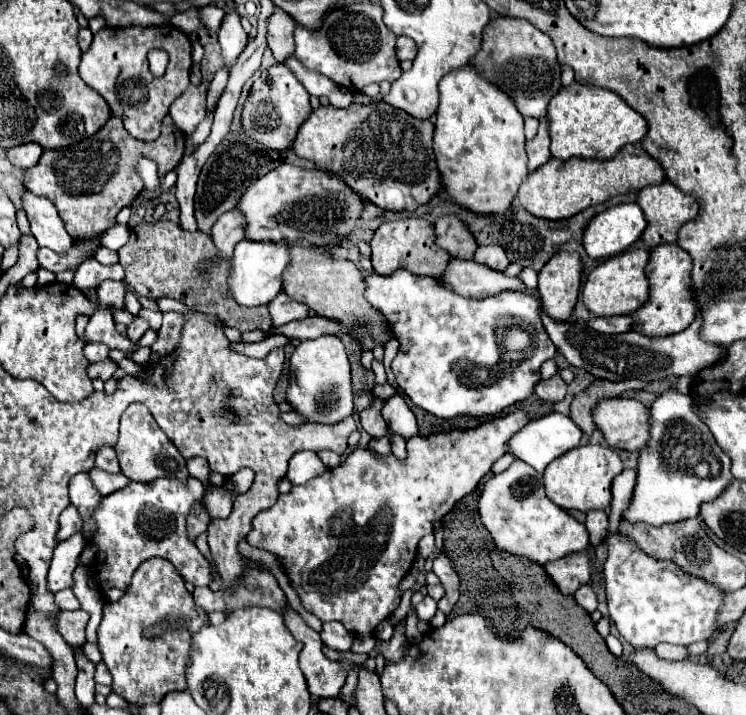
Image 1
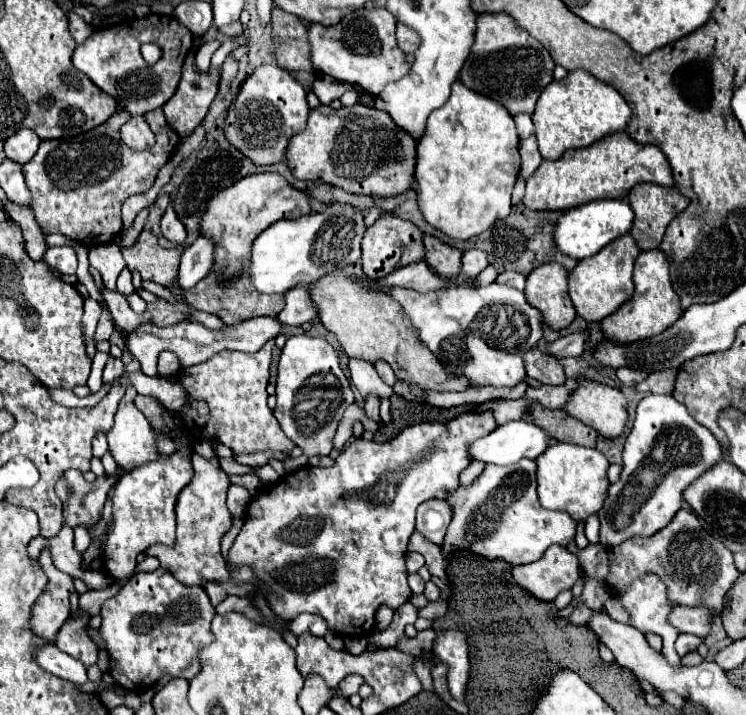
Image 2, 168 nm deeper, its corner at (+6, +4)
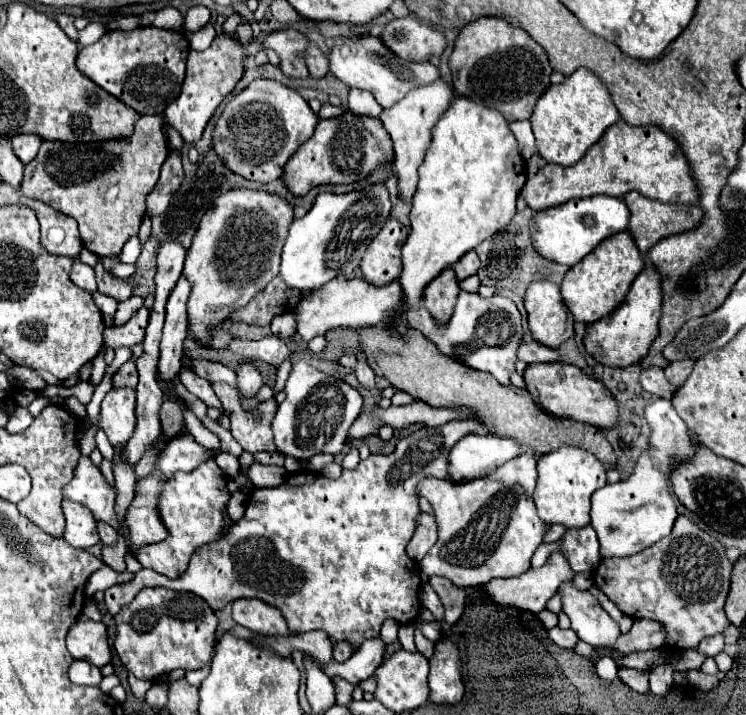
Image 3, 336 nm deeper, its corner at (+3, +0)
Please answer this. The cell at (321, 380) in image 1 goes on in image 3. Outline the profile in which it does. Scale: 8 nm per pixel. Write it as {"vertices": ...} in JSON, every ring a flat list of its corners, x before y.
{"vertices":[[305,362,293,364,291,376,285,386,285,394,287,400,279,404,271,424,277,452,299,460,309,460,319,452,339,454,351,424,361,412,363,406,361,394,347,382,339,378,329,378,327,374,315,370]]}

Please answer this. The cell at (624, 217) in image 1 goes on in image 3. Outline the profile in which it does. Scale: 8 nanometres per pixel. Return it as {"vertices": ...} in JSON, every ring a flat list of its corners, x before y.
{"vertices":[[591,196,591,198,577,198,547,210,539,210,531,218,531,240,533,248,545,260,575,266,581,258,585,258,599,242,605,238,627,230,629,224,629,208,625,206,623,198,615,196]]}

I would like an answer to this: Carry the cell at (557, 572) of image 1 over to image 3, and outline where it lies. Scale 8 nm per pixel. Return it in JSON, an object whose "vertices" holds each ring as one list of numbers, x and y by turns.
{"vertices":[[553,552,545,566,541,566,537,570,529,568,527,572,523,572,521,576,515,576,515,578,497,578,497,580,491,580,491,582,483,584,481,590,485,592,485,596,493,604,509,606,509,608,517,608,517,610,525,610,525,612,537,614,537,612,541,612,545,608,547,600,557,592,559,584,563,584,565,580,571,580,571,578,573,578,573,570,567,564,567,560,563,558,563,554,561,552]]}

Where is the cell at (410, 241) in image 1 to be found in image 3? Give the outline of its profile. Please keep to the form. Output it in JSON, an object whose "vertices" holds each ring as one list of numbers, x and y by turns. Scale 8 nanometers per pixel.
{"vertices":[[389,218,389,222,381,228,379,236,371,240,367,252,361,260,363,276,369,284,385,286,399,278,401,274,401,248,407,240,407,228]]}

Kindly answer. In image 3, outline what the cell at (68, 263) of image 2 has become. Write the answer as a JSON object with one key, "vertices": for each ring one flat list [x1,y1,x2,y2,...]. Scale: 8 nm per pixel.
{"vertices":[[75,260,75,264,73,264,71,280,73,280,79,288,83,288,83,290,87,290,87,292,91,292,91,294,97,292,97,280,95,280,93,268,87,266,87,264,83,264,83,262,79,262,79,260]]}

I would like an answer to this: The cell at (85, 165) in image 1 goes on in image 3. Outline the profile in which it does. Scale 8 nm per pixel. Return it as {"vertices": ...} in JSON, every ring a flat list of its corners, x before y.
{"vertices":[[143,116,135,124,129,142,43,142,35,160,25,164,21,192,75,218,81,240,93,254,101,258,119,256,123,244,139,232,139,224,145,216,145,198,157,184,159,168,167,156,169,144,161,116]]}

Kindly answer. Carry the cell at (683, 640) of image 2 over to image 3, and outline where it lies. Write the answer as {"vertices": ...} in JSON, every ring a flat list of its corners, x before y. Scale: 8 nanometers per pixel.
{"vertices":[[715,634,715,636,703,638,701,644,697,646,697,650,703,652,703,654,707,654,707,656,715,656,715,654,719,654,723,650,723,646,725,646,723,634]]}

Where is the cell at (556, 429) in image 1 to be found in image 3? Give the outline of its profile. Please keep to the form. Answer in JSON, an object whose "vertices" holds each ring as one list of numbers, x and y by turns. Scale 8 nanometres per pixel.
{"vertices":[[469,434,459,440,449,452,449,478,469,482,491,474,507,460,519,456,523,446,511,438,493,434]]}

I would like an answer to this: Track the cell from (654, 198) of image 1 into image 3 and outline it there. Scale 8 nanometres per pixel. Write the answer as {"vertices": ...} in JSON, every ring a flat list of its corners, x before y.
{"vertices":[[629,192,625,196,625,204,631,212,629,232,633,232,633,238,637,242,637,248,641,250,641,254,645,254,651,246,655,246,663,238,669,238,673,234,683,234,683,232,697,228,703,218,703,210,697,204,667,204,667,202,645,198,639,192]]}

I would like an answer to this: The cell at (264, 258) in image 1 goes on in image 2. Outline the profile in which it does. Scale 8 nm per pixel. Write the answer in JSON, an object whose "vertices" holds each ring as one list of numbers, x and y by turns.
{"vertices":[[332,204,322,214,314,212,312,216,306,216,304,220,280,220,276,224,272,224,252,244,252,254,250,254,250,262,248,262,248,276,250,276,256,292,284,294,298,284,306,286,308,282,318,280,320,276,324,276,328,272,344,268,350,262,358,262,360,260,360,240,366,230,362,216,364,216,364,212,358,208,352,208,348,204]]}

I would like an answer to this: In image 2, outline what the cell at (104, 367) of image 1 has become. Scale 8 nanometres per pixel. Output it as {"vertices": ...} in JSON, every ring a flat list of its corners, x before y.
{"vertices":[[108,358,106,366,104,366,104,382,112,384,112,380,116,380,118,376,122,376,122,360]]}

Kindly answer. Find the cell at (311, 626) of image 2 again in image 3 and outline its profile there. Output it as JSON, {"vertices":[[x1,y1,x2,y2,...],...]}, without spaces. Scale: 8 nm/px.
{"vertices":[[253,598,233,602,233,620,257,634,291,634,279,608]]}

